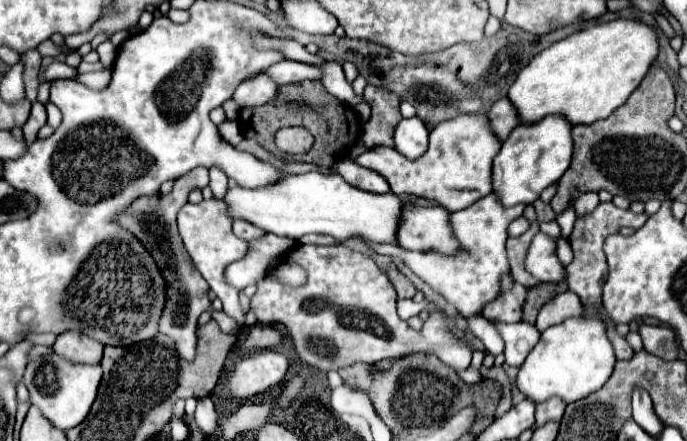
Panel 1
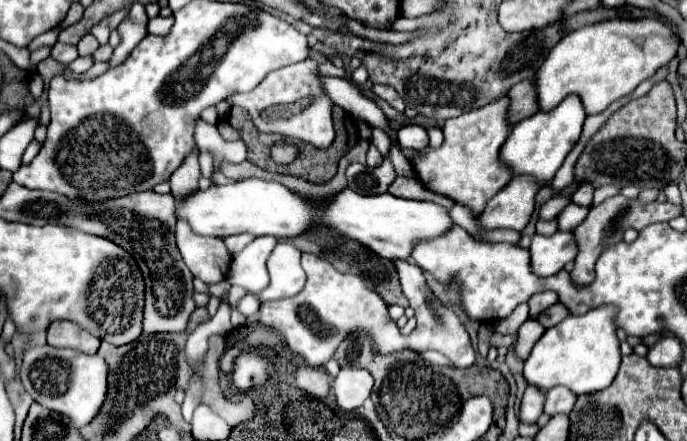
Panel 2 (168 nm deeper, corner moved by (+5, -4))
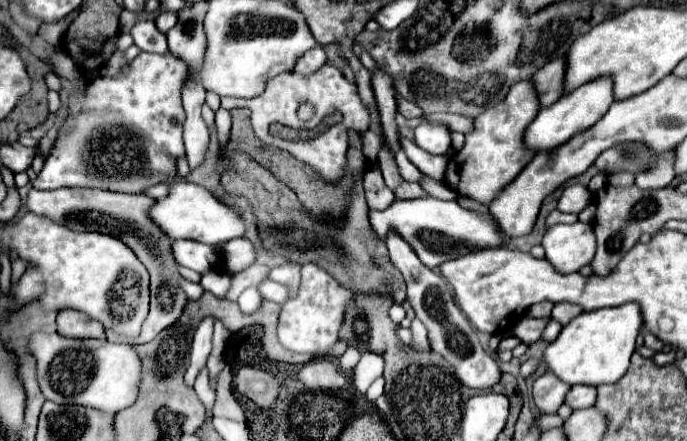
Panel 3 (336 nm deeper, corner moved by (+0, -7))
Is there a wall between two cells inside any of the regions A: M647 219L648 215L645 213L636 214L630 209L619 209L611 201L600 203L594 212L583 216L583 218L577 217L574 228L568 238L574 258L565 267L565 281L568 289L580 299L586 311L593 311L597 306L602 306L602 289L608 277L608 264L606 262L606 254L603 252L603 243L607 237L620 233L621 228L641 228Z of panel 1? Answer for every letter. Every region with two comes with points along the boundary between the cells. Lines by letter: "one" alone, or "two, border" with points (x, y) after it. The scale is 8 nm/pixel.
A: one

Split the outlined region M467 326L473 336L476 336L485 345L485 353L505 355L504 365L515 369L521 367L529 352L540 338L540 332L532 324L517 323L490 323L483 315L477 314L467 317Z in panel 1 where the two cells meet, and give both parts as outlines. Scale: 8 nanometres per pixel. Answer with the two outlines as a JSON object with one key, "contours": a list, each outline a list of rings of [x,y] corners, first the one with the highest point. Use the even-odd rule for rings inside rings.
{"contours":[[[[477,314],[467,317],[467,326],[473,336],[476,336],[485,345],[485,353],[501,354],[504,352],[504,341],[499,332],[495,329],[494,323],[488,322],[483,315]]],[[[522,321],[510,324],[494,323],[494,325],[505,344],[504,365],[507,364],[515,369],[521,367],[529,352],[537,345],[540,332],[534,325]]]]}

